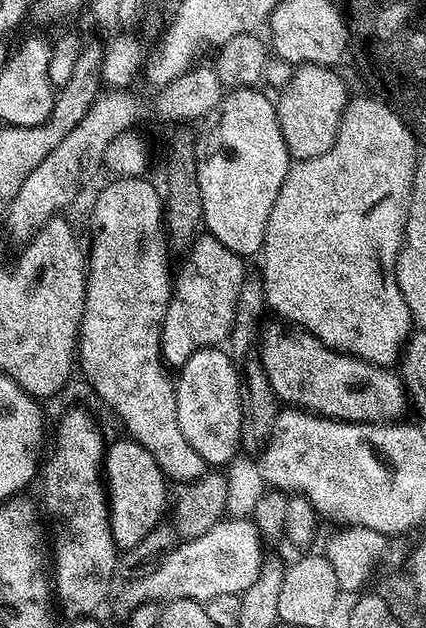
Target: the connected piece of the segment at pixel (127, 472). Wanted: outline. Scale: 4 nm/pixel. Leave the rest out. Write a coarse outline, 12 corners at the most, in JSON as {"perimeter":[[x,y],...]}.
{"perimeter":[[127,436],[105,449],[110,532],[125,551],[165,515],[169,483]]}

